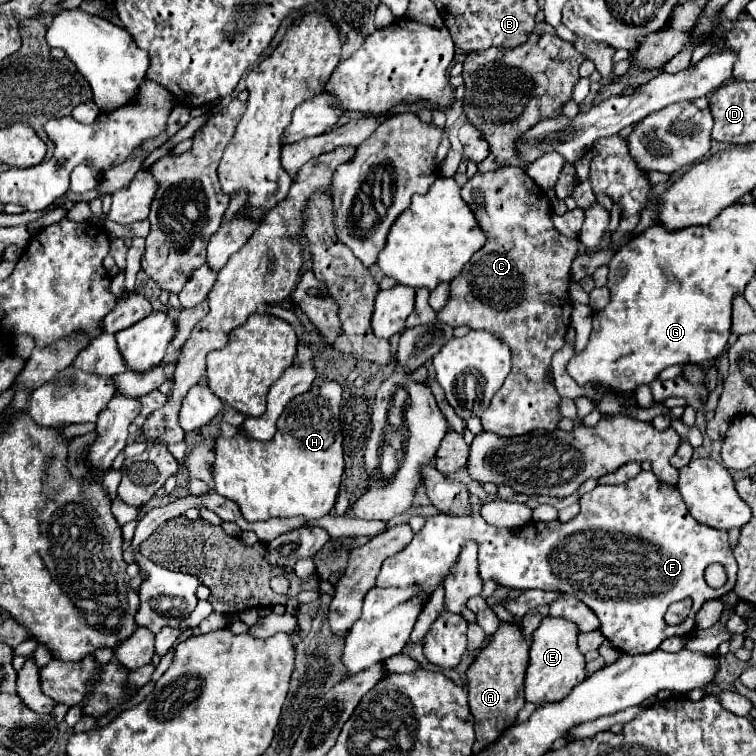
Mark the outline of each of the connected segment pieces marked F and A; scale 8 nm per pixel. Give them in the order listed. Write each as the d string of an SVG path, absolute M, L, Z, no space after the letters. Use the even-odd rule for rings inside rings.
M640 472L636 478L620 484L620 486L596 486L592 492L584 494L580 498L580 514L576 518L572 518L570 522L560 522L560 520L552 520L552 522L528 522L524 524L522 528L518 530L510 530L510 528L494 528L490 524L484 522L484 518L480 516L478 510L474 510L470 516L448 516L448 514L436 514L436 516L430 516L426 520L426 526L412 538L412 542L400 550L398 554L390 556L388 560L384 560L382 568L380 568L380 576L376 578L376 586L378 588L412 588L412 586L420 586L424 588L424 594L432 594L436 588L440 588L444 584L444 576L448 576L450 568L456 566L456 560L464 548L464 544L468 544L468 540L472 540L474 544L478 544L480 552L478 552L478 572L480 572L480 580L486 582L486 580L494 580L498 586L504 586L504 588L516 588L516 590L528 590L528 588L540 588L540 590L556 590L556 592L562 592L562 594L570 594L570 596L576 596L580 602L584 602L600 620L600 632L620 650L620 652L626 652L626 654L646 654L646 652L654 652L664 638L670 638L670 636L690 636L694 630L696 630L696 624L694 624L694 616L696 612L700 610L700 606L706 602L706 600L712 600L712 598L722 598L724 594L728 594L734 584L736 584L736 560L734 560L734 554L728 546L728 534L724 530L714 530L714 528L708 528L700 522L696 522L690 512L686 510L686 504L682 502L680 494L676 492L676 488L672 486L666 486L662 482L656 480L656 476L652 472ZM710 564L722 564L726 574L728 574L728 580L722 588L710 588L706 582L704 582L704 570L706 566ZM682 598L692 598L692 610L688 614L688 618L678 624L678 626L668 626L664 622L664 612L666 608L676 602L676 600L682 600Z
M504 622L490 638L490 644L482 648L474 664L468 668L468 702L476 720L476 742L472 754L482 752L482 748L496 742L496 738L500 738L502 732L516 722L516 716L524 706L524 672L528 666L528 648L530 646L518 624Z

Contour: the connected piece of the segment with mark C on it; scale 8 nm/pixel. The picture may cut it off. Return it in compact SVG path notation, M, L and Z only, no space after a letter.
M500 166L494 172L484 174L478 172L462 186L460 196L470 206L482 232L486 234L486 244L472 256L472 260L468 260L468 264L464 264L460 276L450 282L450 300L444 310L438 312L438 318L454 328L466 324L472 330L494 332L508 344L512 352L512 370L502 388L492 398L490 406L484 410L482 430L496 432L498 436L520 436L536 428L556 430L558 422L562 420L558 410L562 398L550 380L550 360L554 352L564 346L564 336L570 326L570 264L578 256L580 240L560 236L552 222L552 206L548 204L548 194L540 190L534 180L518 166Z

